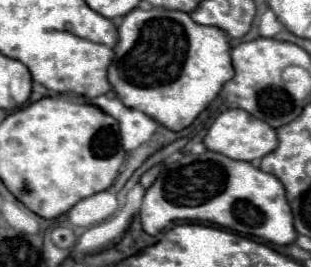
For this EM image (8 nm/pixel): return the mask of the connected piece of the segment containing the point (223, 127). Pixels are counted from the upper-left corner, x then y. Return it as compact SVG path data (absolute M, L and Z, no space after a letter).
M231 108L231 110L225 110L223 114L219 114L217 120L211 124L211 128L205 136L205 146L209 150L225 154L233 160L251 162L255 158L263 158L265 154L269 154L271 150L277 148L277 132L267 122L253 118L249 112L245 112L241 108Z

